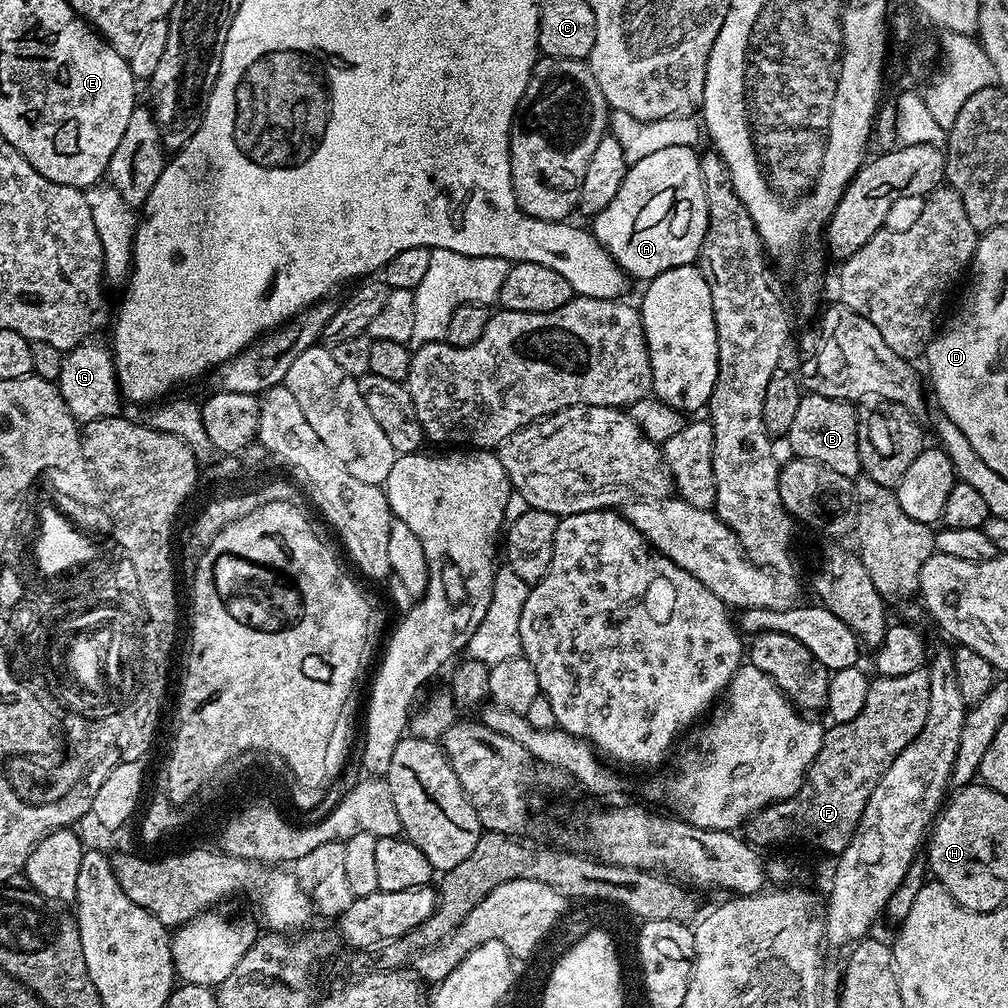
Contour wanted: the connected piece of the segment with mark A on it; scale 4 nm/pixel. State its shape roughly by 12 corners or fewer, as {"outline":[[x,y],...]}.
{"outline":[[700,157],[629,167],[592,235],[633,281],[699,261]]}

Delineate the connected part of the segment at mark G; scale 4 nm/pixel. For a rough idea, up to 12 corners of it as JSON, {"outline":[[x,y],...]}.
{"outline":[[85,342],[54,381],[81,425],[121,415],[111,351]]}

